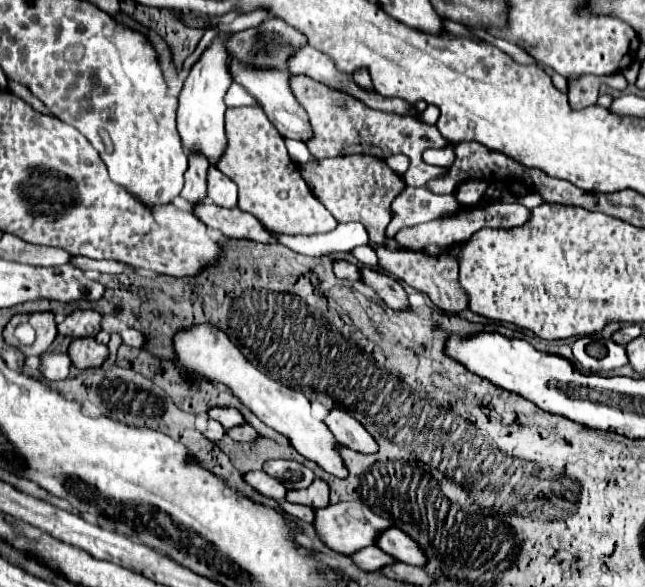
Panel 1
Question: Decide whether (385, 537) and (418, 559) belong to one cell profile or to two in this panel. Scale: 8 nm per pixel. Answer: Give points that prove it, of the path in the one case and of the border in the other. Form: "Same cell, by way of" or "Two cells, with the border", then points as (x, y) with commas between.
Same cell, by way of (387, 546), (406, 552)

